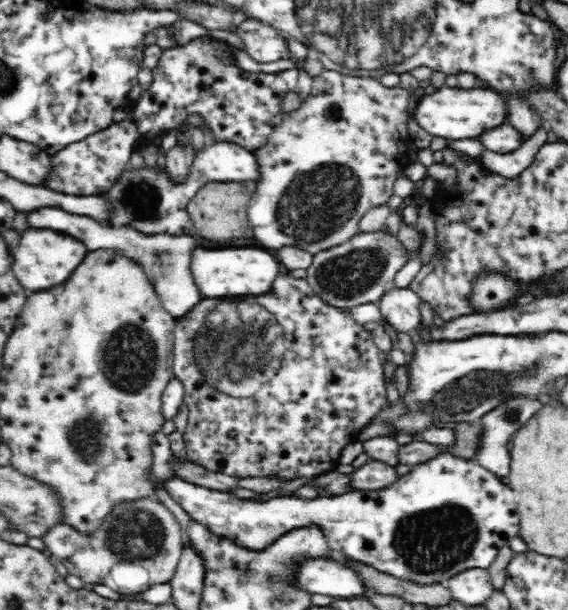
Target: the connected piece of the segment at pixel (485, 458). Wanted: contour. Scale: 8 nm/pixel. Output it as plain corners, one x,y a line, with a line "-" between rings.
516,393
512,398
507,398
502,401
497,408
492,409
492,411
485,413
484,416
480,418
482,433
480,433
480,439
478,439
478,449
477,453
474,453
474,460
478,465
491,471
495,476
500,479
506,478
510,473
510,449
508,449
508,442
516,433
522,432
523,425
542,407
542,403
530,397
525,397
525,395
519,395

